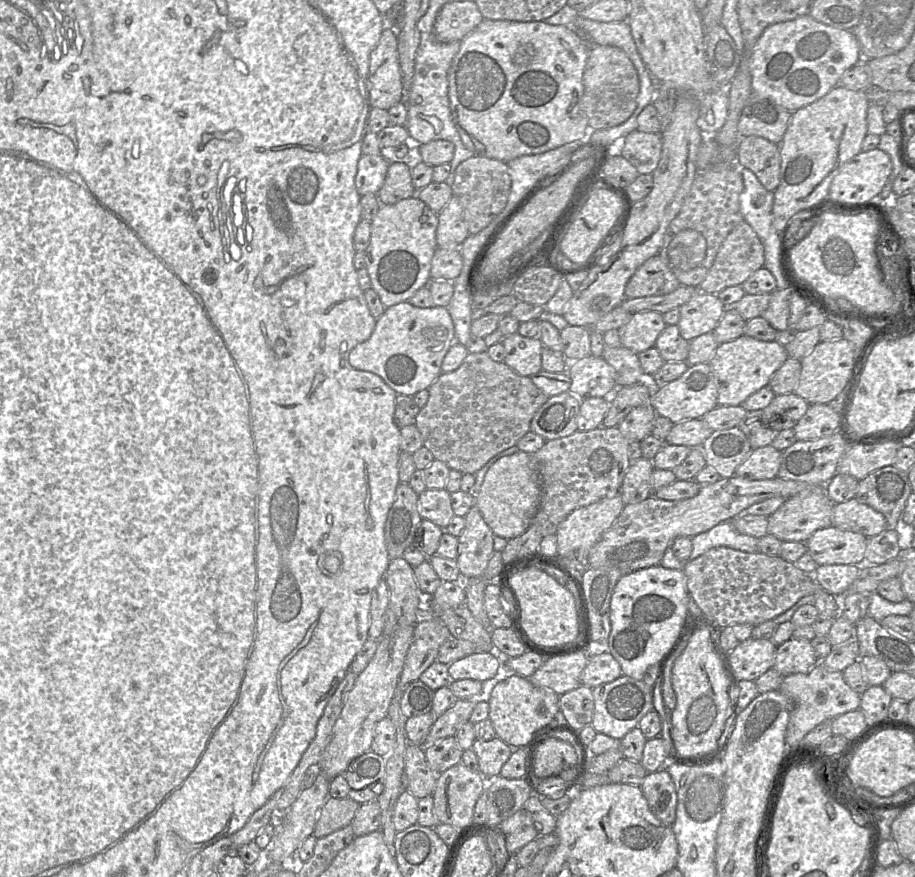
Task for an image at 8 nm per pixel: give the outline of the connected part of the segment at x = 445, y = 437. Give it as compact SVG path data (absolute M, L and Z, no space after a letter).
M487 351L480 353L468 353L462 364L456 370L448 373L441 373L440 376L431 384L428 391L428 401L426 405L420 409L415 422L415 426L420 432L423 446L432 453L434 459L445 463L450 469L460 471L462 474L475 474L495 455L512 446L515 446L517 442L530 431L532 418L538 409L547 401L549 397L552 397L547 396L543 391L541 391L532 382L530 376L522 376L504 362L496 362L492 360Z

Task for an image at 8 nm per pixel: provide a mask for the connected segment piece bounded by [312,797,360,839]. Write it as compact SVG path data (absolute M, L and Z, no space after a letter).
M349 797L328 799L319 812L312 836L319 839L351 825L359 806L359 803Z

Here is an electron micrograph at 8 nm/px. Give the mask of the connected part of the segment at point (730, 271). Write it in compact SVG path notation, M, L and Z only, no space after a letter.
M742 220L726 236L718 249L714 262L705 279L699 285L699 291L718 294L723 289L742 285L756 270L764 265L764 248L752 227Z

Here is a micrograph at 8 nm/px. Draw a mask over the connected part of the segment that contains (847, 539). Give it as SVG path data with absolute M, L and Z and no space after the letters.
M834 526L816 530L805 542L807 552L819 565L863 565L866 537Z

